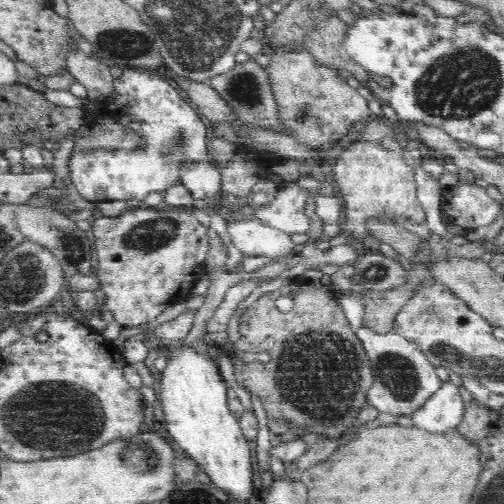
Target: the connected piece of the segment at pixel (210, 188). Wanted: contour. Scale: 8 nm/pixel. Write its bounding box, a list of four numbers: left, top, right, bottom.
[180,160,222,205]

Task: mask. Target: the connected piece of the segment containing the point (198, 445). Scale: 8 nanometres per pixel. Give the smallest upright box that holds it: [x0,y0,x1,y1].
[158,343,254,502]

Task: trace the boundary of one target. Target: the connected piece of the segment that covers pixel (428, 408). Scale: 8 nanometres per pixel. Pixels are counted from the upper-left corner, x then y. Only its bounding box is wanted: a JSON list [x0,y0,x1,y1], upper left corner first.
[412,380,465,433]

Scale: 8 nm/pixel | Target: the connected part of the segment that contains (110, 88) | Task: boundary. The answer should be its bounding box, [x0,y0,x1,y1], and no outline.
[67,52,115,102]

